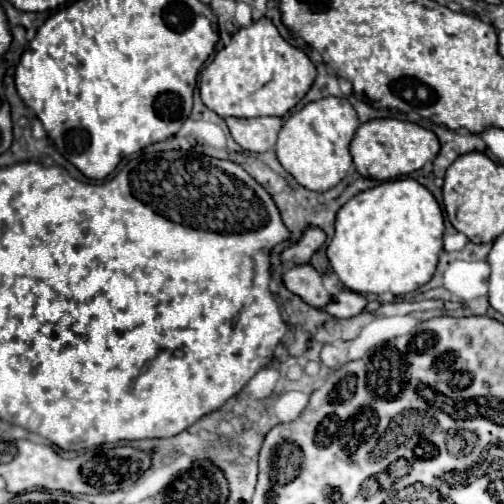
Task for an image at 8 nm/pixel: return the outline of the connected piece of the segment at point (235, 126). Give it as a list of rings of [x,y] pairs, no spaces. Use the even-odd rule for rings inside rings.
[[[226,118],[232,138],[248,152],[268,152],[276,146],[282,118]]]

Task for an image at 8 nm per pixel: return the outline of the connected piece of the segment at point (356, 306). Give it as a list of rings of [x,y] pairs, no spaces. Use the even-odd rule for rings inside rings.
[[[344,290],[344,292],[336,294],[336,300],[332,300],[332,304],[328,304],[326,312],[332,314],[334,318],[346,320],[346,318],[354,318],[354,316],[362,314],[366,304],[368,304],[366,296],[352,292],[352,290]]]

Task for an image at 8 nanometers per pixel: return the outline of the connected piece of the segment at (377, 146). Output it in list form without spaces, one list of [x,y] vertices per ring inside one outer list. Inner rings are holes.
[[[378,118],[360,124],[350,144],[350,154],[354,158],[356,170],[370,180],[394,180],[396,176],[420,170],[426,162],[434,160],[440,152],[440,142],[434,132],[396,118]]]

